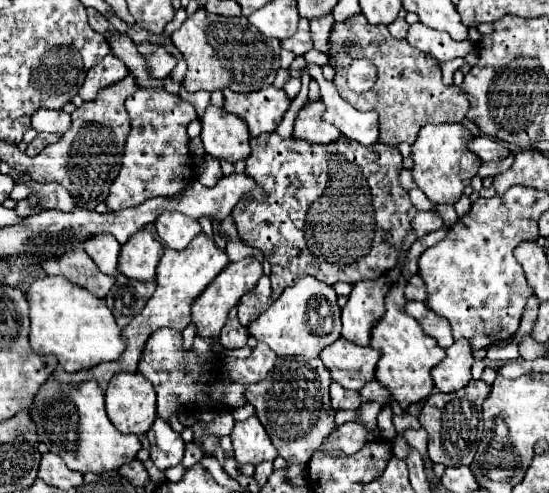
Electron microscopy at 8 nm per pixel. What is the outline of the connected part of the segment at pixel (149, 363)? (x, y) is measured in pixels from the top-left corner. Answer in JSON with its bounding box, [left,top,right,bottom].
[139,327,277,421]

